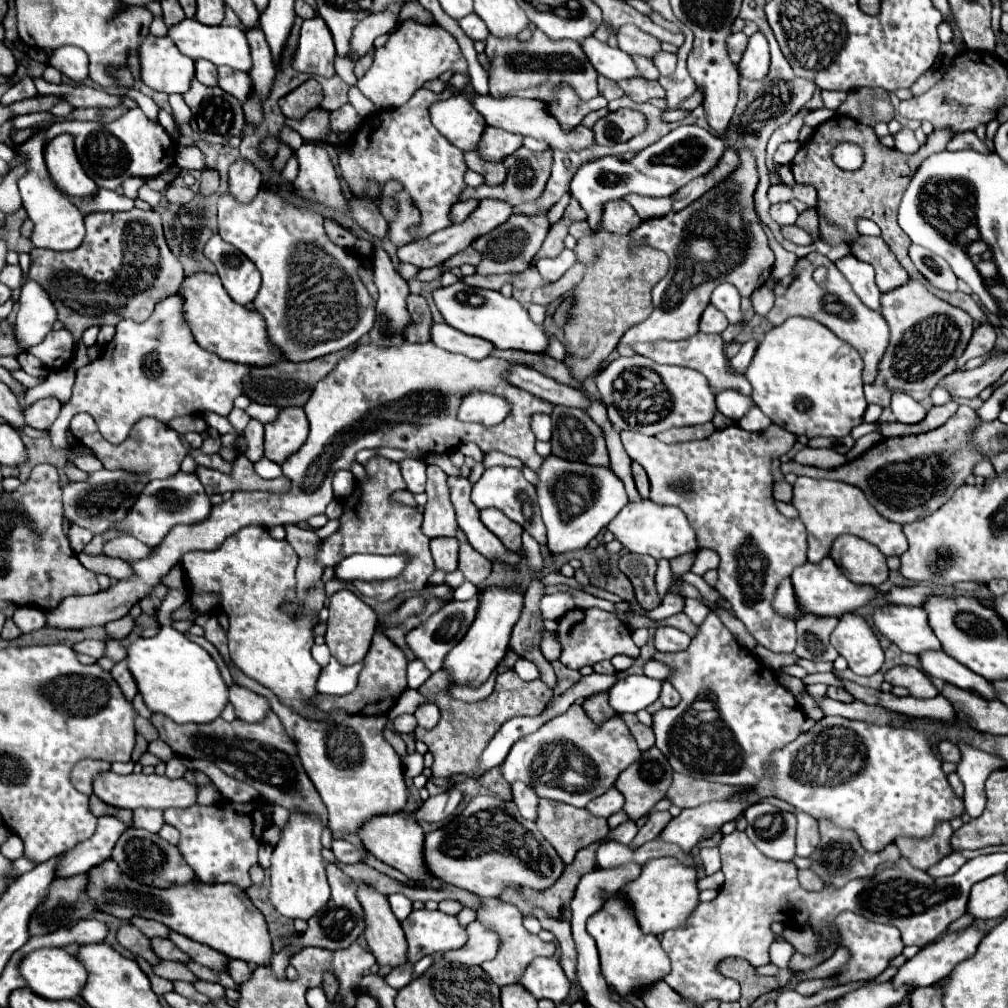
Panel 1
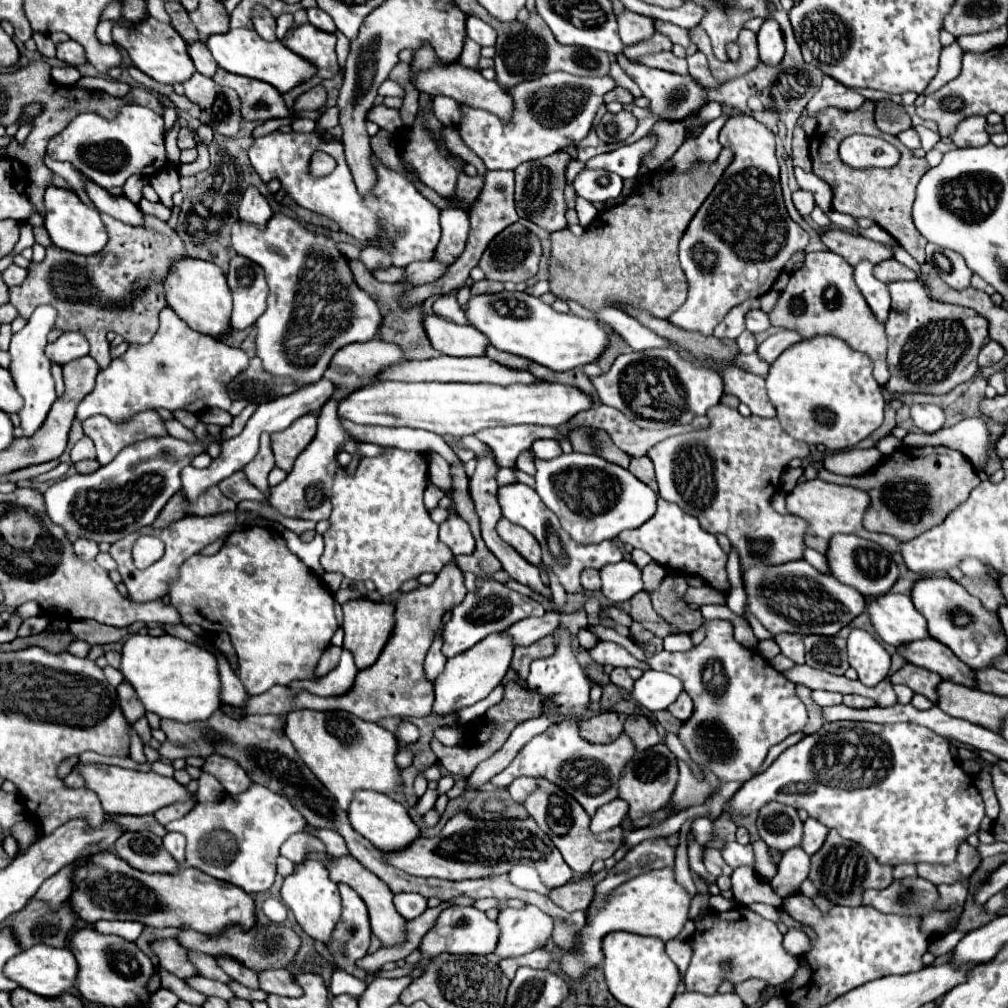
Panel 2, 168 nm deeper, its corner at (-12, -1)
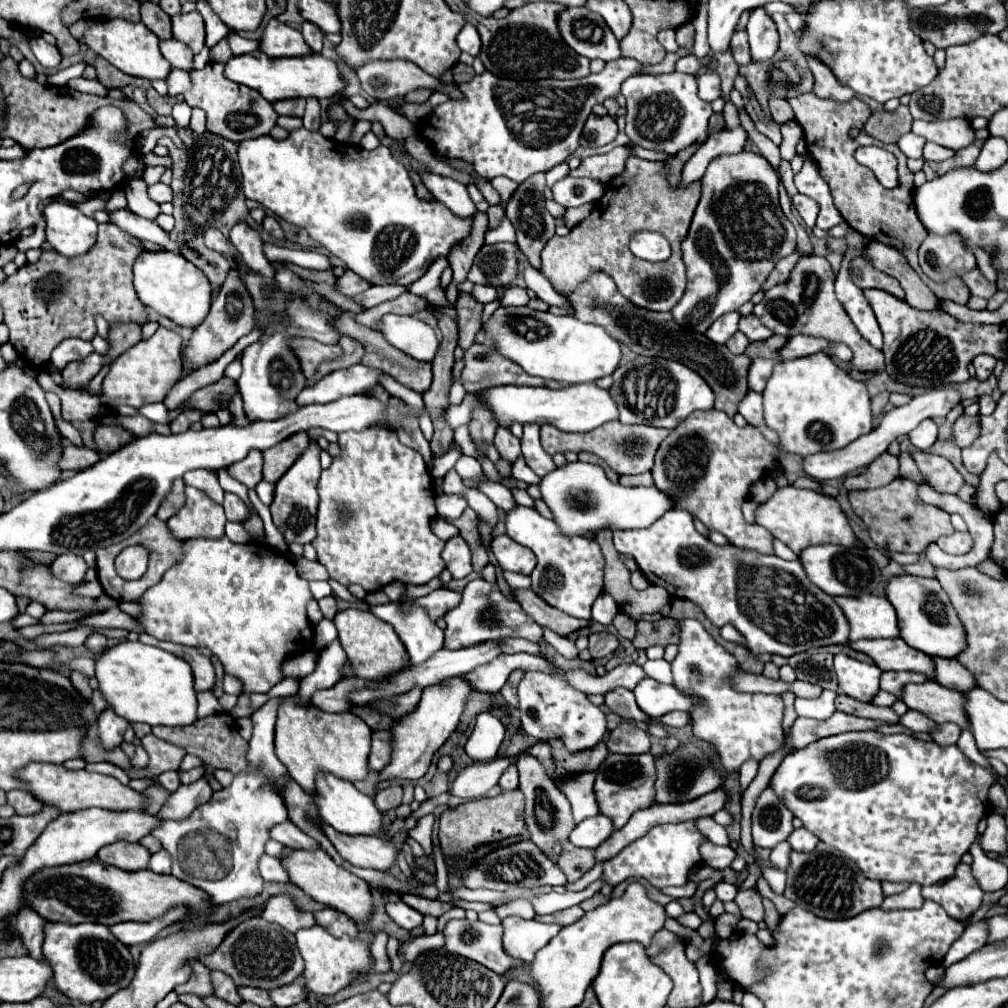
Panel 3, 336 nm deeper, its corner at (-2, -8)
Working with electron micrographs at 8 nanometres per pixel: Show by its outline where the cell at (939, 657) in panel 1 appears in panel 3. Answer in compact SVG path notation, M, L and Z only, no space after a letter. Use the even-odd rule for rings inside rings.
M864 639L848 641L854 651L866 653L882 671L918 671L934 679L934 659L912 649L902 639Z

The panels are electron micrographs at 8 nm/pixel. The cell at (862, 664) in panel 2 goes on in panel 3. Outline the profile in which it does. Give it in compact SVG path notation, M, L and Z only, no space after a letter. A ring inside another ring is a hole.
M840 653L834 657L834 669L838 675L840 691L854 699L870 703L872 697L880 691L882 671L872 663L862 663Z

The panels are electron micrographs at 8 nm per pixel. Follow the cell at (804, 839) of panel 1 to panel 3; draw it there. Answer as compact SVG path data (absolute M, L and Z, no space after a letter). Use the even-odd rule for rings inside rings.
M800 827L800 829L794 829L788 837L788 843L792 845L794 851L800 851L800 853L810 853L812 849L816 849L818 845L818 837L812 835L808 829Z

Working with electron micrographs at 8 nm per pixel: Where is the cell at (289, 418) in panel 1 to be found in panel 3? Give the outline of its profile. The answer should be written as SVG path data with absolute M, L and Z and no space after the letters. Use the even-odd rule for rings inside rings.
M294 433L288 439L284 439L276 449L266 449L264 451L264 481L276 483L288 469L290 465L306 451L310 439L306 433Z

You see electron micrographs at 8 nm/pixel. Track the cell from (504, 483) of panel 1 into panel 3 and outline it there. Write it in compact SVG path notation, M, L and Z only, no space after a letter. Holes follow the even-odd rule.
M518 505L506 515L506 529L508 535L534 551L538 565L532 577L532 591L542 597L548 605L568 613L570 617L590 619L590 609L596 597L602 593L602 569L604 557L600 545L586 537L564 537L558 525L550 519L544 519L536 509Z

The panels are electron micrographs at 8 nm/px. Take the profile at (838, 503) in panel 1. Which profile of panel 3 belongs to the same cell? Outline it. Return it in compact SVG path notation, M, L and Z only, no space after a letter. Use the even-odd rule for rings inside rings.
M788 485L784 489L776 489L776 493L756 509L756 523L766 527L776 539L786 543L794 553L800 553L802 549L810 545L844 545L854 547L856 537L848 525L846 515L842 513L838 501L828 495L820 495L810 489L798 489L794 485Z

